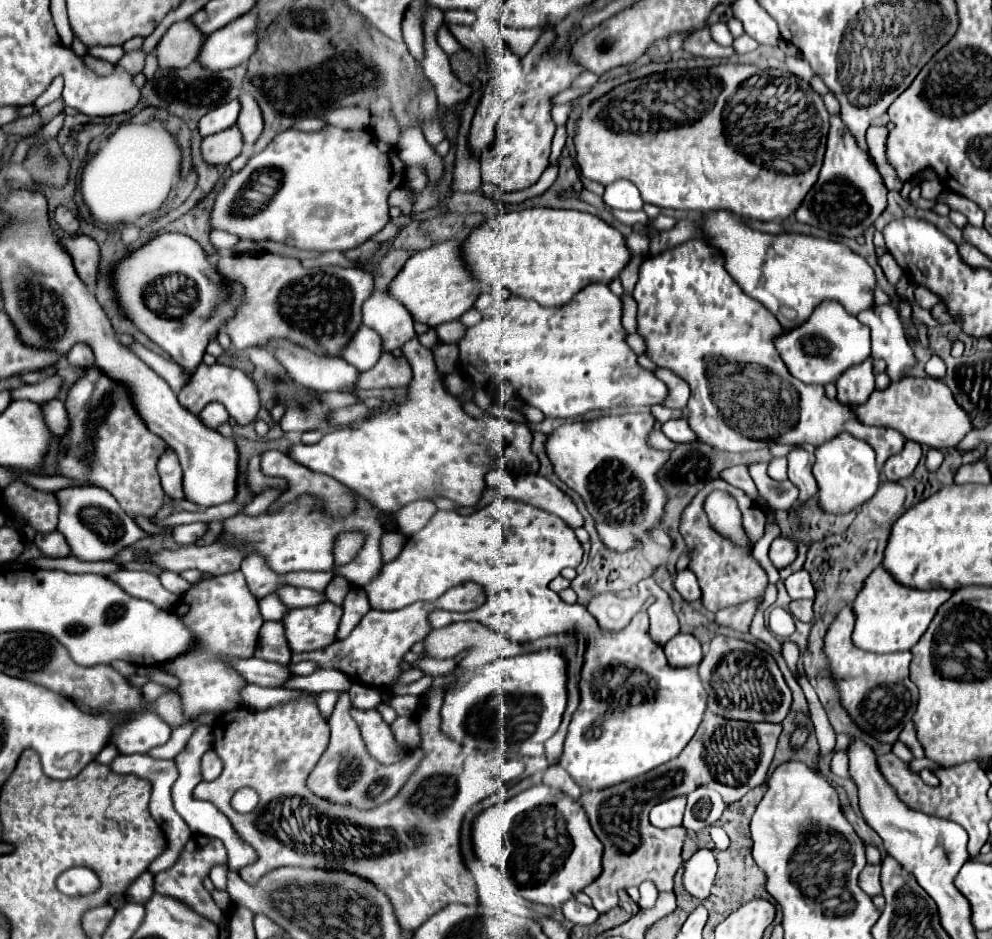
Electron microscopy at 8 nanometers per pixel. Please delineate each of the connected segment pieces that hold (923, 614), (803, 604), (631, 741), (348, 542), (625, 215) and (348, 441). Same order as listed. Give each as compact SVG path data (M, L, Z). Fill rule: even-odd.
M879 566L867 576L867 580L863 582L863 588L859 590L857 598L851 604L855 614L855 630L851 636L853 644L861 650L875 652L875 654L911 650L915 642L927 630L927 624L933 620L937 608L949 596L951 592L943 588L937 588L937 590L903 588L901 584L895 584L895 580L891 580L887 570Z
M793 600L789 604L789 612L801 622L811 622L811 600Z
M499 496L491 504L469 516L461 516L453 510L437 510L423 530L407 538L401 554L383 566L379 576L365 586L365 592L369 596L371 608L399 610L417 600L435 602L445 590L451 588L451 584L473 580L485 588L487 592L485 604L463 614L435 608L429 612L429 624L433 628L443 628L453 622L475 620L487 624L489 628L495 628L495 632L503 634L507 640L515 644L533 642L549 634L581 634L585 638L583 664L579 670L579 684L577 684L581 702L571 718L559 766L575 780L577 786L591 792L621 784L625 780L633 780L661 766L663 762L675 760L683 752L687 742L693 738L703 718L707 694L695 668L673 668L667 664L663 648L655 644L647 634L649 632L647 612L639 612L623 630L613 632L599 626L595 616L591 616L583 604L567 604L559 598L557 592L549 588L549 582L555 576L559 576L563 568L579 566L581 558L583 558L581 542L559 516L531 504Z
M341 532L334 542L335 564L351 562L363 548L363 544L365 544L363 532Z
M612 209L611 212L617 220L629 226L633 226L636 223L645 224L648 221L648 216L647 214L645 214L643 210L622 211L617 209Z
M417 338L409 340L401 350L413 368L413 380L407 386L407 396L403 402L393 404L389 410L359 422L355 428L351 426L337 428L325 434L317 444L311 444L311 446L295 444L289 456L295 462L301 462L303 466L315 472L323 472L339 480L341 484L349 486L351 490L357 490L361 496L377 504L377 508L381 508L383 512L401 510L405 504L413 500L429 498L435 494L445 496L459 506L475 506L483 496L483 490L485 490L483 482L487 472L495 468L507 468L507 470L531 472L531 474L539 472L539 460L531 452L531 436L529 432L525 432L525 428L517 428L513 422L491 414L485 414L483 418L467 416L459 406L459 398L443 390L443 382L437 376L431 350L421 346ZM503 424L513 424L513 428L505 430Z

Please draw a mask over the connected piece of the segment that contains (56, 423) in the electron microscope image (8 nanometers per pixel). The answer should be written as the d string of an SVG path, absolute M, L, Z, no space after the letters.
M49 400L45 404L41 404L41 412L45 416L45 424L49 426L49 430L55 434L55 436L63 436L67 426L69 426L69 420L67 420L67 412L65 412L65 406L61 400Z

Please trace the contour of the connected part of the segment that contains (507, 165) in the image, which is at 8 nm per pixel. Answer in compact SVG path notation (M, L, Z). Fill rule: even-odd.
M569 46L561 50L561 54L555 58L549 58L547 54L543 54L535 70L527 76L525 88L519 90L505 104L497 124L497 138L491 150L487 148L481 154L483 182L493 182L507 192L515 192L515 190L529 188L539 180L541 172L545 172L545 168L549 166L551 140L555 134L555 122L551 120L551 100L547 100L547 96L553 96L565 90L571 84L571 80L581 72L583 68L569 62Z

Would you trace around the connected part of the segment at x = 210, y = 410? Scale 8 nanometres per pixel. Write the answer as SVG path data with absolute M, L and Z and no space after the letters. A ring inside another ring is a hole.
M211 402L211 404L207 404L207 408L203 408L203 412L199 414L199 418L203 420L203 424L207 424L207 426L211 426L211 428L217 428L219 424L227 422L229 414L227 414L227 410L223 408L223 404Z

